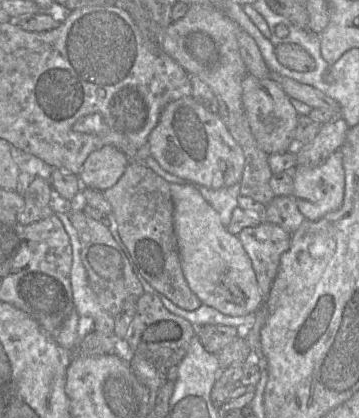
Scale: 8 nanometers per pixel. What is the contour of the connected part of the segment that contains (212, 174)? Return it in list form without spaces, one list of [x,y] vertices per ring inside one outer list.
[[[192,96],[180,98],[165,106],[145,146],[150,147],[151,156],[162,169],[182,179],[211,189],[220,189],[241,182],[245,166],[241,146],[232,137],[219,114],[207,111]]]

